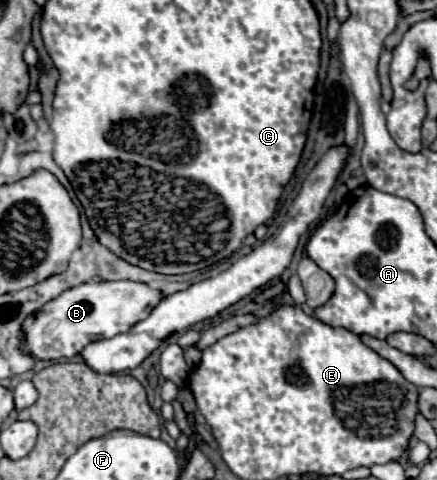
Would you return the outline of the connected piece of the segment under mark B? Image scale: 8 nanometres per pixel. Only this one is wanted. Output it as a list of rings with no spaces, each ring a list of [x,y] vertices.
[[[136,281],[82,283],[48,301],[48,305],[40,309],[40,313],[32,313],[32,317],[24,321],[24,341],[20,349],[24,349],[24,353],[32,353],[32,357],[36,357],[38,361],[72,359],[74,355],[80,355],[80,351],[88,343],[128,331],[132,325],[148,317],[148,313],[160,303],[160,299],[160,291]]]

